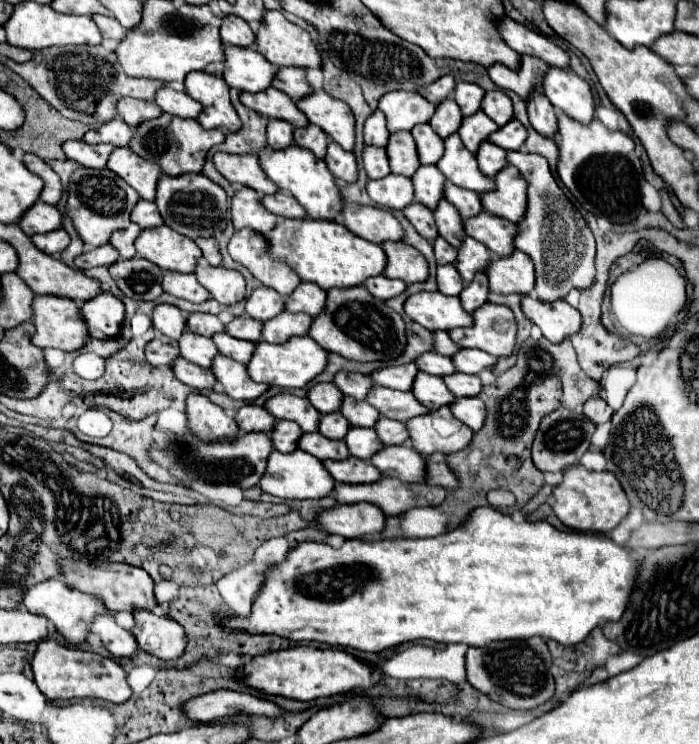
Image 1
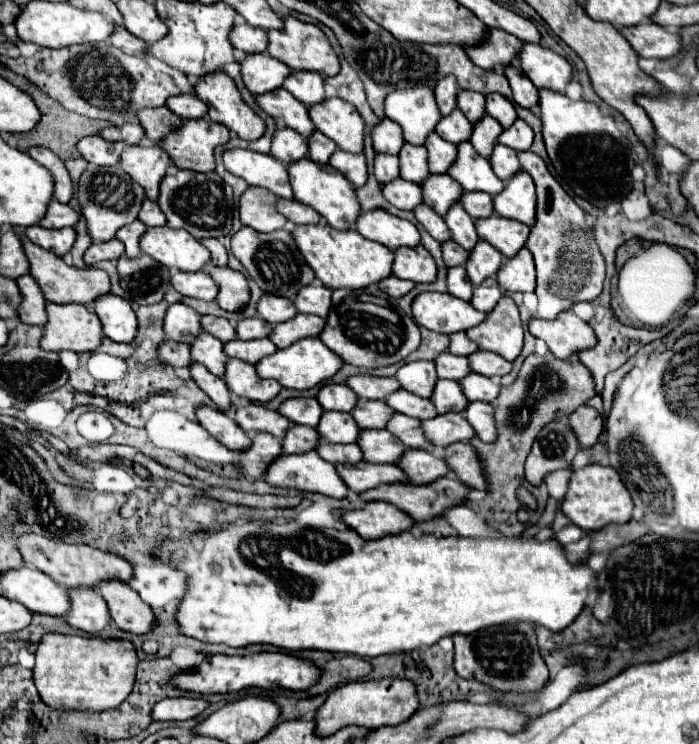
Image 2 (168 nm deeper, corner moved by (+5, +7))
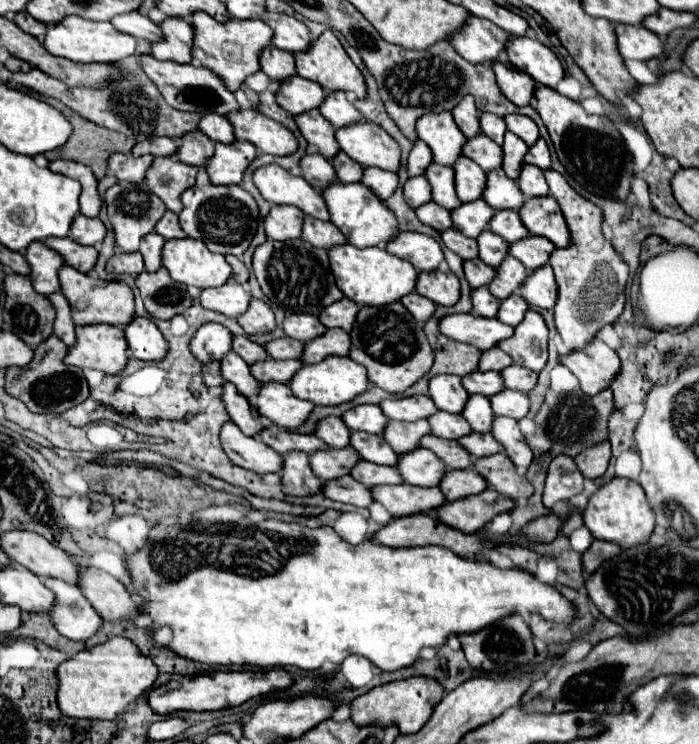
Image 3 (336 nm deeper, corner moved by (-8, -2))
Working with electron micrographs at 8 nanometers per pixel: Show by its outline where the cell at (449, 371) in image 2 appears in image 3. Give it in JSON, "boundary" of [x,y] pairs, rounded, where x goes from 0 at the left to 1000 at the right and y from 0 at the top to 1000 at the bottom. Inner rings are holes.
{"boundary":[[[677,500],[674,505],[662,508],[662,519],[671,530],[688,530],[697,535],[722,522],[717,500]]]}

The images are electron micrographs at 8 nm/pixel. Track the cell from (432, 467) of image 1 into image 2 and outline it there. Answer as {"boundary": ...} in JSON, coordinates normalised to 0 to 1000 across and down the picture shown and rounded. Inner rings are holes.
{"boundary":[[[647,595],[638,601],[638,612],[632,614],[644,633],[652,638],[655,647],[675,657],[695,657],[690,628],[684,612],[678,609],[672,595]]]}

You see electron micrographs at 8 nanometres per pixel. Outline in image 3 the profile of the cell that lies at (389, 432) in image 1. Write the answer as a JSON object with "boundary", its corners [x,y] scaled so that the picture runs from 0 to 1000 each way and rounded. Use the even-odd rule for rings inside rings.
{"boundary":[[[605,586],[602,599],[622,608],[639,624],[642,632],[674,629],[674,624],[677,624],[674,610],[668,605],[662,605],[662,599],[654,591],[634,591],[634,589],[625,589],[625,586]]]}

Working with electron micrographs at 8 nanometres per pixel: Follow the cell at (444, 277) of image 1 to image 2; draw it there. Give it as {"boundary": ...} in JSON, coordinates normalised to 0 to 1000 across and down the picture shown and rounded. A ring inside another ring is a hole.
{"boundary":[[[644,359],[641,370],[638,370],[638,383],[641,383],[641,394],[644,397],[655,397],[655,402],[672,405],[675,380],[672,380],[664,359]]]}

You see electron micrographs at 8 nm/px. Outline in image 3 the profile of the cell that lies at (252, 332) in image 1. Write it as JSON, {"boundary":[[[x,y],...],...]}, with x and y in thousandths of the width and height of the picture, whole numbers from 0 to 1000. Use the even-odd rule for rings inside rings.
{"boundary":[[[408,452],[379,462],[379,470],[393,484],[428,484],[428,478],[433,478],[433,460]]]}

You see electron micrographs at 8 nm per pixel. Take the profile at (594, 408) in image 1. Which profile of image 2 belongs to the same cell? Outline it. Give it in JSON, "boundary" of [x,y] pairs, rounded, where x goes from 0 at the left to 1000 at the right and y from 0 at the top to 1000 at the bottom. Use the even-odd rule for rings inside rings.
{"boundary":[[[833,544],[827,547],[827,552],[821,552],[815,558],[815,571],[830,593],[833,601],[844,601],[856,593],[858,582],[864,579],[864,560],[844,544]]]}

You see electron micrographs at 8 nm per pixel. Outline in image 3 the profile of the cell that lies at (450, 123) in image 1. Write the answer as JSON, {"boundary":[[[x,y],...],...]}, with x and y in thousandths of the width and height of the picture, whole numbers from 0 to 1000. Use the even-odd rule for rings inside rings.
{"boundary":[[[680,183],[662,196],[662,207],[674,212],[680,220],[685,220],[694,231],[702,231],[708,226],[717,226],[720,218],[720,199],[702,191],[697,183]]]}

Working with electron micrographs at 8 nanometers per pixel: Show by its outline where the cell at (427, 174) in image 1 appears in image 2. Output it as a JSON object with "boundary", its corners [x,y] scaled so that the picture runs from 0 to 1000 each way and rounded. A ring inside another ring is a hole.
{"boundary":[[[615,233],[615,241],[604,246],[604,267],[609,276],[615,276],[627,289],[638,289],[641,278],[652,273],[661,262],[661,251],[644,235],[621,235]]]}

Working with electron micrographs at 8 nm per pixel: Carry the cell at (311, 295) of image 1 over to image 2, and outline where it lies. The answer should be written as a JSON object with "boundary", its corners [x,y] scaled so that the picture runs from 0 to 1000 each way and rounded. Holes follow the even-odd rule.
{"boundary":[[[446,380],[432,386],[432,391],[426,391],[421,410],[426,413],[426,421],[449,421],[455,426],[466,426],[469,415],[472,415],[472,399],[475,391],[458,380]]]}

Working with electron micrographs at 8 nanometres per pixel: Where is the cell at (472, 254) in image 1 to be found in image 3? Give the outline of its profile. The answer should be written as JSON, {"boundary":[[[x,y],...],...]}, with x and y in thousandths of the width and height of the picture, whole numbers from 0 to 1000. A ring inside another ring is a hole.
{"boundary":[[[725,344],[720,349],[720,355],[711,360],[711,371],[708,376],[700,382],[700,392],[714,401],[722,403],[725,398],[731,398],[754,374],[754,360],[734,344]]]}

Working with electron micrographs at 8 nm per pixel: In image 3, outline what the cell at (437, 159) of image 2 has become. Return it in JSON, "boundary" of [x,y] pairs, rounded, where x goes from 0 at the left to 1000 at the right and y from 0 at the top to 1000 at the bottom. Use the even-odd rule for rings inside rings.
{"boundary":[[[660,210],[651,220],[651,253],[660,272],[685,269],[694,253],[694,231],[668,210]]]}

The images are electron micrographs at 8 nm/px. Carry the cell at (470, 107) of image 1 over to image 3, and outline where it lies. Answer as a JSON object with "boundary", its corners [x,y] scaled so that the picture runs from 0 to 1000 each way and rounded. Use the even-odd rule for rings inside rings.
{"boundary":[[[688,153],[688,175],[694,183],[700,183],[705,191],[711,191],[714,196],[720,194],[720,183],[725,177],[722,172],[722,161],[708,156],[708,153]]]}

